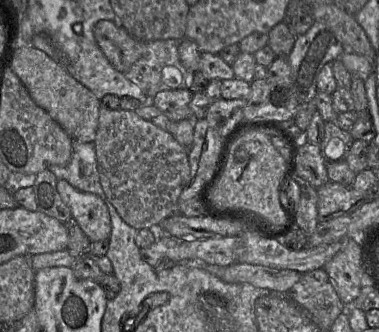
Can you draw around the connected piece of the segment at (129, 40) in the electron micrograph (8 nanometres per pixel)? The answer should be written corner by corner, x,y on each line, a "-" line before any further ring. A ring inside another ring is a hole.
100,20
93,29
96,42
112,66
126,73
144,54
144,42
112,21

